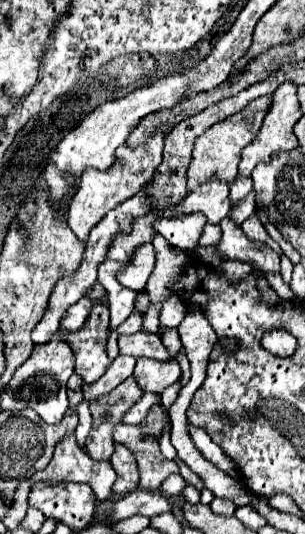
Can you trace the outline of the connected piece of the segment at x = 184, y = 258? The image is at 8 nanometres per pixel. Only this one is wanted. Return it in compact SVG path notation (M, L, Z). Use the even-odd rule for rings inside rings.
M160 235L156 241L152 241L152 245L156 251L156 267L146 283L150 303L148 303L148 311L145 314L143 331L158 333L162 305L172 295L172 283L190 265L192 253L180 251L178 247L170 247L168 241Z

